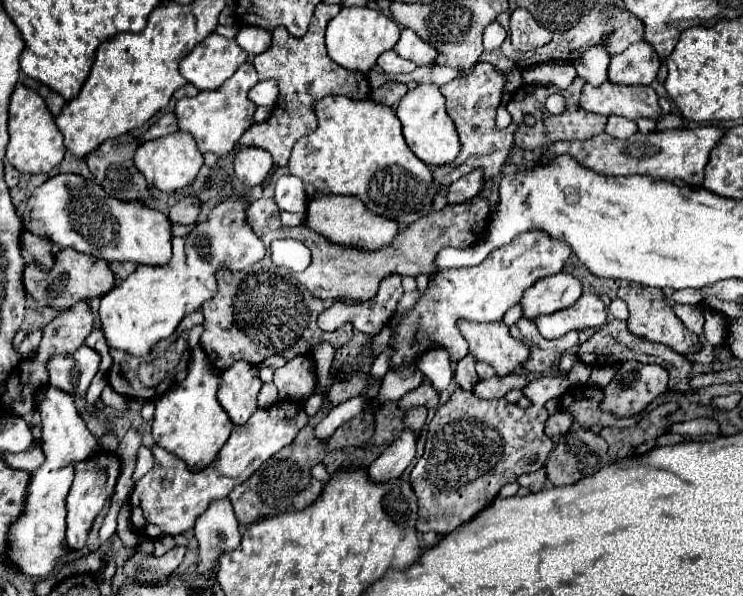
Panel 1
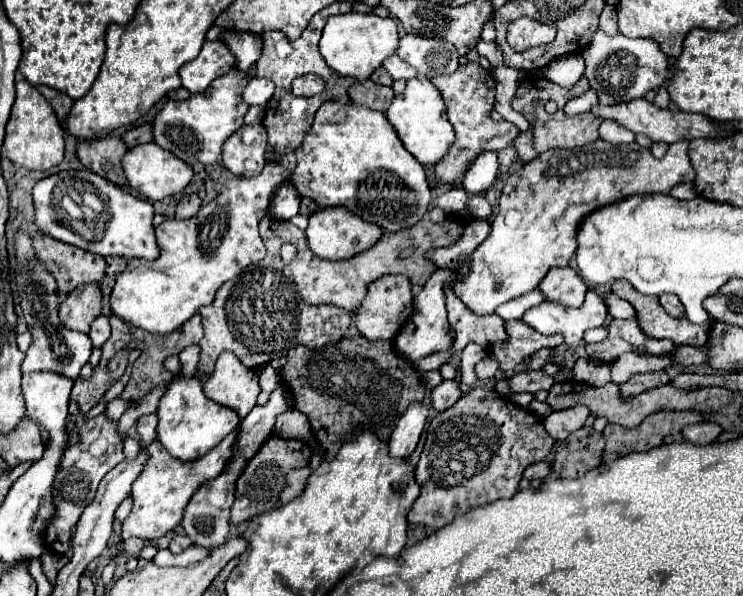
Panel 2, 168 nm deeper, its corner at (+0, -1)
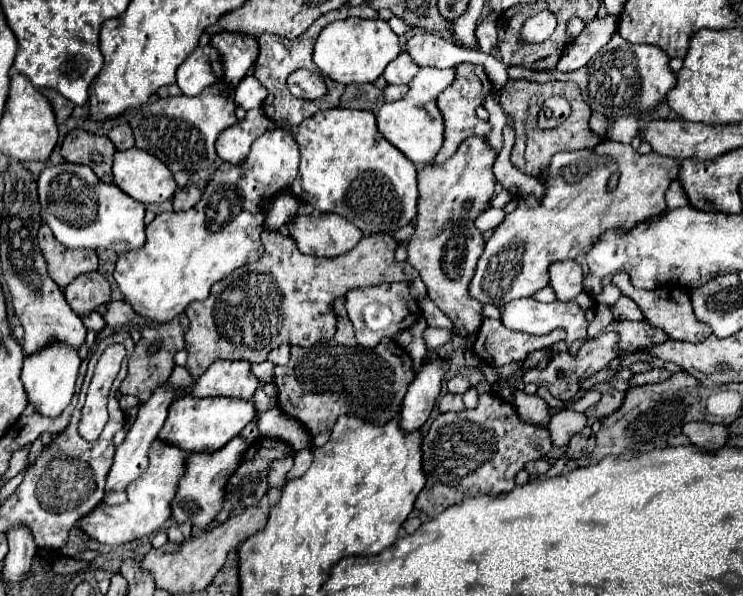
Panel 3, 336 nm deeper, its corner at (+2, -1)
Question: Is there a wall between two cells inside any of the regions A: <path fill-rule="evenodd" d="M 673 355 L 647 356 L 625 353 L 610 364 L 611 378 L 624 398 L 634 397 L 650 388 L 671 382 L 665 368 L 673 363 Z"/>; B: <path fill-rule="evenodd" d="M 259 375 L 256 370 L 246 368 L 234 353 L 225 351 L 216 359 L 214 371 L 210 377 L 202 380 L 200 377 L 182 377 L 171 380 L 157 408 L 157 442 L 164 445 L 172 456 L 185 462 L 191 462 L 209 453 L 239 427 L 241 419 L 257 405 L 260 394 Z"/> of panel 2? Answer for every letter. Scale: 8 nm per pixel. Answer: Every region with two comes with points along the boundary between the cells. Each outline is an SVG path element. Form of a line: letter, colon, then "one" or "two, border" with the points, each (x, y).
A: two, border (663, 370), (636, 373), (618, 384)
B: two, border (203, 380), (202, 392), (209, 399), (232, 409), (240, 419)

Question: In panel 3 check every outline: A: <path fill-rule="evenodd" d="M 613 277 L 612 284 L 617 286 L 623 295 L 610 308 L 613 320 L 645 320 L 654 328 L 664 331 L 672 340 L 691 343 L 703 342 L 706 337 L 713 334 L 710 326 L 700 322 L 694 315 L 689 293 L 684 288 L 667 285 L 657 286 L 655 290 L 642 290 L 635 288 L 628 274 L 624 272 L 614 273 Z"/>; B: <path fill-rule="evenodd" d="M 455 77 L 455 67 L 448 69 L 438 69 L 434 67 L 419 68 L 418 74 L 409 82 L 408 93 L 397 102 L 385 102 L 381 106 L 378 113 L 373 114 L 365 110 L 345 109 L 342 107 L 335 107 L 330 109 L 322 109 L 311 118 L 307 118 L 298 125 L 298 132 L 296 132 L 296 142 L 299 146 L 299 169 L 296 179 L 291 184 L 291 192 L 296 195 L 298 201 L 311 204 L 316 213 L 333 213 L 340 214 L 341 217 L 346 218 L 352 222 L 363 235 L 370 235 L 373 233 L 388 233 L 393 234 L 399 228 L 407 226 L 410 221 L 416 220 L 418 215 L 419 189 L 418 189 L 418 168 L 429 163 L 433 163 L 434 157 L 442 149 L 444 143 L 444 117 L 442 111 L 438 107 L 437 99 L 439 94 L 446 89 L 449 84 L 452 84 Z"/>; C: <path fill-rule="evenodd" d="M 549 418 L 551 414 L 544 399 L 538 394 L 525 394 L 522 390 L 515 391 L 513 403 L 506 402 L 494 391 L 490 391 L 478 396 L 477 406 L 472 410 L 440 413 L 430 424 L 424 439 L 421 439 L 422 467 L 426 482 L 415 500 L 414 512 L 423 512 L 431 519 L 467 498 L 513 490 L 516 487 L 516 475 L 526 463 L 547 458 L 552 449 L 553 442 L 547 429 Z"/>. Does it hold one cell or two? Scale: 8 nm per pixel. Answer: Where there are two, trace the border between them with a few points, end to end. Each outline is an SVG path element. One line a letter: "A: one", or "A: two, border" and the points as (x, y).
A: two, border (623, 295), (629, 297), (637, 305), (645, 319)
B: two, border (375, 115), (378, 131), (418, 167)
C: two, border (513, 403), (515, 411), (525, 421), (533, 425), (546, 427)

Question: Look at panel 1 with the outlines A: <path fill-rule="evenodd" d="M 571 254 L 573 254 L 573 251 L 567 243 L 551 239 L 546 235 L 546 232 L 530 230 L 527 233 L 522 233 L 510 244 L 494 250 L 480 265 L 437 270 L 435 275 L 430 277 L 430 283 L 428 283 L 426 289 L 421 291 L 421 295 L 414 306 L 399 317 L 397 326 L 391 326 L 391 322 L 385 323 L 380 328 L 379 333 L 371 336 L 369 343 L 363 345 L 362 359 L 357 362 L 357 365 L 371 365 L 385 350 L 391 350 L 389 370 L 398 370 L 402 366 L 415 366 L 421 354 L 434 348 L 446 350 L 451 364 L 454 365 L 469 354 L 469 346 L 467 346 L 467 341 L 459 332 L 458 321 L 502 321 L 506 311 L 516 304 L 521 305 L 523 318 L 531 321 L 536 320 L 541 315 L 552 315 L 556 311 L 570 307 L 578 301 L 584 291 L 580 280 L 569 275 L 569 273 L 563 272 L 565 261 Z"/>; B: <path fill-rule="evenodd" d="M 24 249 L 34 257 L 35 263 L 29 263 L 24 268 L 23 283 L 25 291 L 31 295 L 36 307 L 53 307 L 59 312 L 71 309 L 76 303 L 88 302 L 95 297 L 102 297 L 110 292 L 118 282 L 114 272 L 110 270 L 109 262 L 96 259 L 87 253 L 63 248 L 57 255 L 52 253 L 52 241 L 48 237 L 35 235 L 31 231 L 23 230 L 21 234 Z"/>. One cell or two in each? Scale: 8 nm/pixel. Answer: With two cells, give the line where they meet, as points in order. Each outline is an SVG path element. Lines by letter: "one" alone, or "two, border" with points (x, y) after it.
A: two, border (562, 272), (559, 271), (538, 279), (522, 295), (519, 303)
B: two, border (55, 255), (54, 263), (46, 271), (35, 263)

